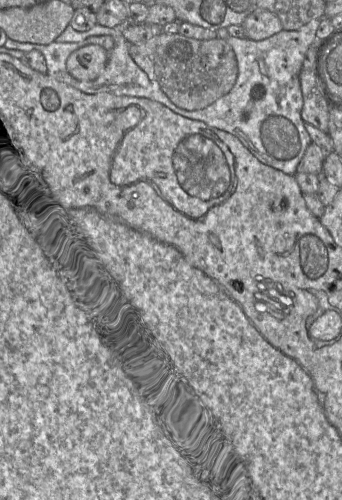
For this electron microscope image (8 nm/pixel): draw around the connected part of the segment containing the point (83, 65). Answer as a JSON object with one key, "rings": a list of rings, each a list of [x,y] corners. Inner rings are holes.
{"rings":[[[85,45],[73,51],[67,59],[68,72],[80,81],[93,81],[105,69],[108,51],[99,45]]]}

